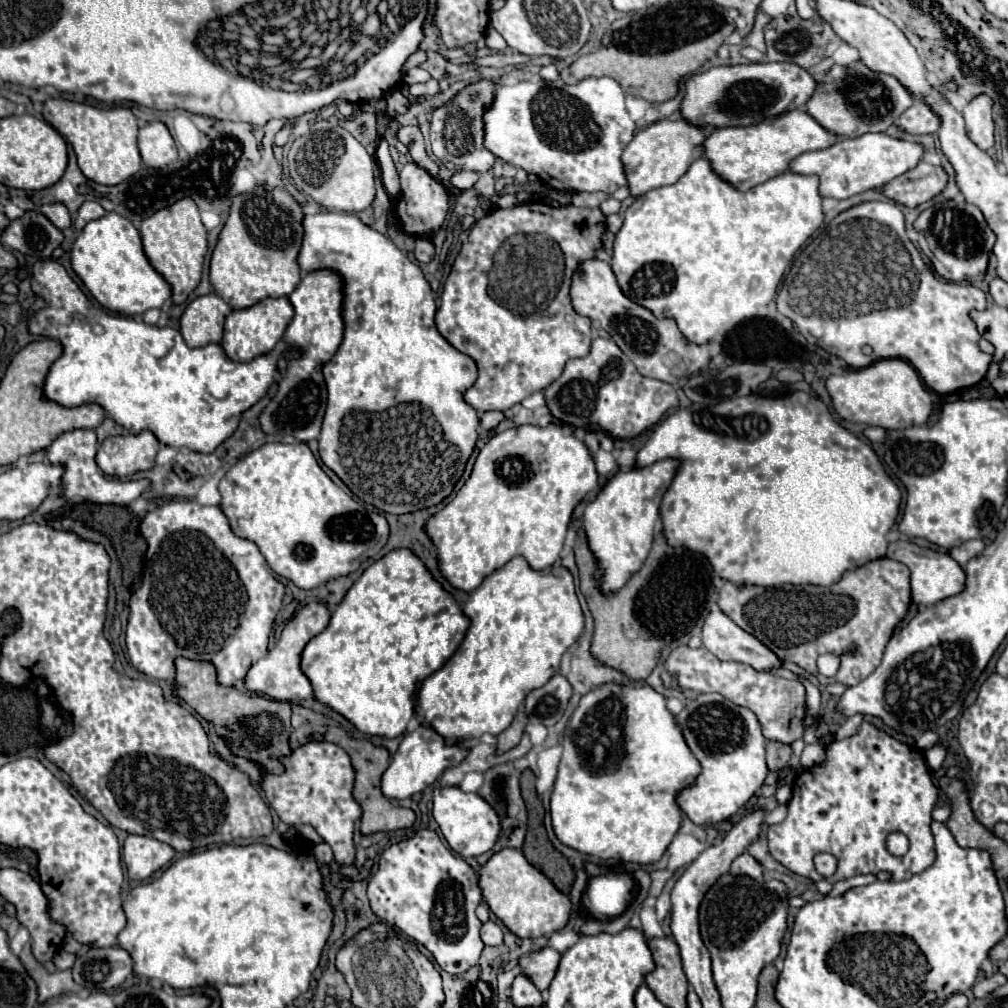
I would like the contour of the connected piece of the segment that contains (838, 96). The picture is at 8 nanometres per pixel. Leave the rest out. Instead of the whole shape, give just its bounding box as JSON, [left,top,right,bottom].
[806,61,914,137]

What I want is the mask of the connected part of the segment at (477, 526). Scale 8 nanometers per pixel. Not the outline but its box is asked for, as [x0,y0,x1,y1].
[426,421,598,591]

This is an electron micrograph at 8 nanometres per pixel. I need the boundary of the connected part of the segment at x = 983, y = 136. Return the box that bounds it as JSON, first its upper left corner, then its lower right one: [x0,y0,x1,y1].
[964,93,994,151]

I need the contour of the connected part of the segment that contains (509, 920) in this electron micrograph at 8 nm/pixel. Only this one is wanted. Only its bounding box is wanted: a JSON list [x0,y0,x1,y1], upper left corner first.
[480,847,570,937]

